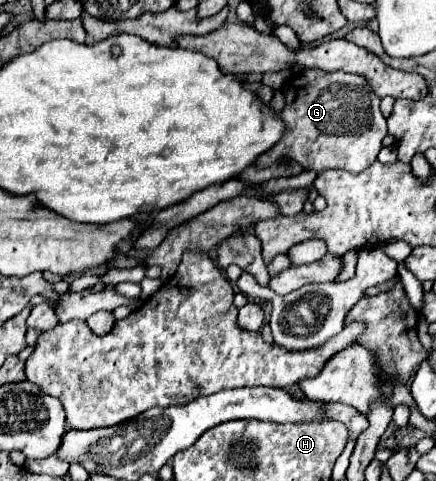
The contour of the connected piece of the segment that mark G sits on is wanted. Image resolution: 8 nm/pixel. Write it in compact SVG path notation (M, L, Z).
M303 67L297 75L293 75L291 79L283 83L283 95L285 95L285 107L277 115L285 123L285 135L269 151L265 151L263 155L255 159L253 163L255 167L263 169L273 165L273 161L281 161L287 157L309 171L325 171L325 169L331 169L327 165L339 165L337 169L361 173L377 159L383 147L381 141L387 135L387 121L379 109L381 99L373 93L373 89L369 87L369 83L365 83L365 79L345 71L327 73L321 69Z

